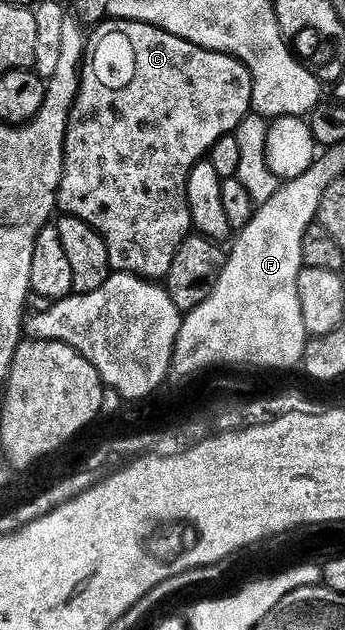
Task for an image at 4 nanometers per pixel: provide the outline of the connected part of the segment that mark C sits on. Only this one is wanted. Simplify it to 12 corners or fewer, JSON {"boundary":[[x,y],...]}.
{"boundary":[[87,37],[57,209],[160,282],[191,171],[253,109],[242,58]]}

